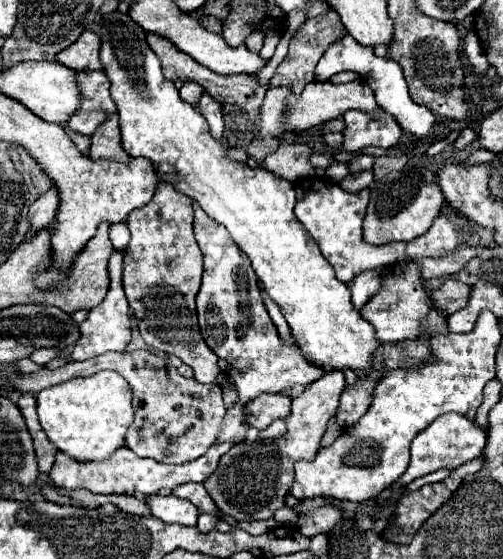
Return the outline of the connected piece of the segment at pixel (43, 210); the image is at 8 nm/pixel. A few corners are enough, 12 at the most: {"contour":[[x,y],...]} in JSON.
{"contour":[[50,189],[28,213],[30,233],[34,237],[54,223],[58,193]]}

